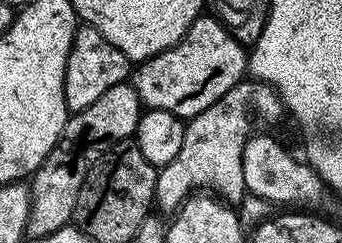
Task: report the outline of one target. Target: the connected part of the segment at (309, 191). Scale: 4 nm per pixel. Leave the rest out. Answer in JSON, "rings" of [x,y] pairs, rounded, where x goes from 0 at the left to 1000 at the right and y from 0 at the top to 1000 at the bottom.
{"rings":[[[749,543],[725,560],[711,626],[711,704],[716,770],[731,807],[760,811],[769,827],[795,827],[804,852],[860,852],[874,868],[921,868],[944,827],[950,765],[895,658],[863,663],[863,646],[804,564],[778,564]]]}

